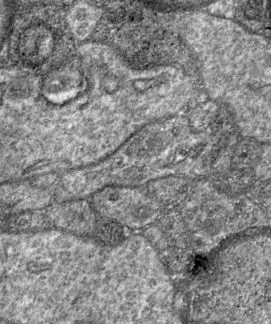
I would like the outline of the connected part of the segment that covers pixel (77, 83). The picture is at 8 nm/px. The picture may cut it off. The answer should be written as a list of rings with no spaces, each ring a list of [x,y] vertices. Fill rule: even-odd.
[[[76,55],[71,57],[70,62],[43,74],[40,96],[44,97],[46,102],[61,101],[62,105],[80,98],[87,90],[86,77],[82,76],[82,71],[81,59]],[[73,60],[76,62],[76,70],[73,70]]]

